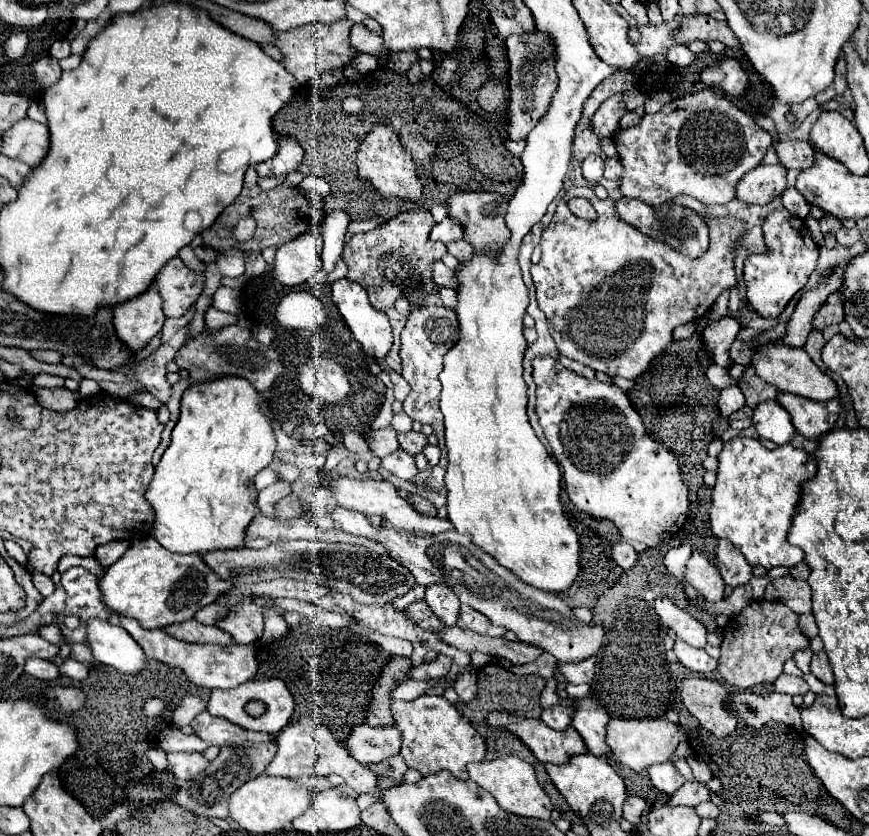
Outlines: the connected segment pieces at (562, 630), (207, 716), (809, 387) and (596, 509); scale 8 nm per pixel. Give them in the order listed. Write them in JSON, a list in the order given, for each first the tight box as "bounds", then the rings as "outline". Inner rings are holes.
[{"bounds":[329,507,603,663],"outline":[[[335,507],[329,517],[333,519],[335,527],[365,537],[369,541],[375,541],[385,547],[385,551],[405,565],[413,575],[415,581],[423,587],[429,585],[449,585],[453,593],[457,593],[459,603],[465,603],[479,613],[483,613],[493,625],[505,627],[507,631],[513,631],[521,641],[531,643],[535,647],[541,647],[549,651],[553,657],[559,659],[559,663],[571,663],[571,661],[583,661],[587,657],[593,657],[601,645],[603,645],[603,629],[597,625],[579,625],[573,611],[567,607],[565,601],[553,601],[559,599],[553,593],[545,593],[541,589],[527,587],[519,577],[509,573],[509,569],[501,567],[493,557],[487,553],[481,553],[469,537],[457,533],[457,531],[445,531],[433,537],[417,537],[411,533],[401,533],[395,529],[387,529],[385,525],[375,527],[365,513],[357,513],[353,509]]]},{"bounds":[191,711,273,747],"outline":[[[201,711],[193,721],[191,727],[195,729],[195,735],[205,739],[209,745],[223,747],[227,745],[241,745],[243,741],[269,741],[273,739],[267,733],[253,733],[247,729],[241,729],[239,725],[233,725],[227,719],[213,717],[209,711]]]},{"bounds":[751,341,837,401],"outline":[[[777,341],[763,343],[755,349],[751,357],[751,365],[757,371],[761,379],[765,379],[769,385],[777,387],[777,391],[787,391],[795,393],[813,401],[827,401],[837,397],[837,385],[829,375],[819,371],[819,367],[811,361],[811,357],[797,347],[787,347],[787,345],[777,345]]]},{"bounds":[533,357,689,549],"outline":[[[551,357],[533,359],[533,379],[537,383],[539,423],[545,431],[545,437],[553,449],[557,463],[563,465],[563,483],[571,503],[577,509],[589,513],[591,517],[613,521],[621,531],[623,539],[641,541],[649,549],[669,541],[671,535],[675,537],[675,533],[685,523],[689,495],[681,479],[679,461],[677,457],[673,457],[671,451],[663,449],[647,433],[643,433],[643,421],[639,413],[631,407],[627,395],[615,385],[579,377]]]}]

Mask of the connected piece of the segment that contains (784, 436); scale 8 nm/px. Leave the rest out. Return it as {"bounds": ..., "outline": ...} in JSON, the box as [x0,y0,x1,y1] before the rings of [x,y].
{"bounds":[753,401,795,445],"outline":[[[777,401],[759,403],[753,411],[753,425],[755,425],[759,437],[769,439],[777,445],[789,443],[791,437],[795,435],[791,415]]]}

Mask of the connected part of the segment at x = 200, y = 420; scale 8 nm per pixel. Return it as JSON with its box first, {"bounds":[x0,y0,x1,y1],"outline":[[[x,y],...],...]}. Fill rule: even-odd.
{"bounds":[145,377,277,553],"outline":[[[217,377],[217,381],[205,381],[205,385],[191,385],[189,389],[185,389],[183,397],[181,397],[181,415],[179,421],[171,433],[171,445],[169,449],[163,453],[159,465],[155,467],[155,475],[153,481],[149,485],[149,491],[145,493],[147,501],[153,505],[157,517],[153,523],[153,531],[151,535],[169,551],[173,553],[207,553],[213,549],[237,549],[243,545],[243,537],[245,537],[245,527],[249,525],[249,521],[259,513],[257,507],[257,491],[253,487],[253,477],[264,469],[273,461],[273,451],[277,447],[277,439],[273,433],[273,425],[271,419],[265,413],[265,397],[253,389],[253,385],[249,385],[249,381],[245,381],[243,377]]]}

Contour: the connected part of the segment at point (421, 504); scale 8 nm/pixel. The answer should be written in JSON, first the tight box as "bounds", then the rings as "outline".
{"bounds":[410,495,437,517],"outline":[[[413,495],[410,498],[410,503],[418,512],[428,514],[427,517],[436,516],[437,514],[437,509],[434,505],[418,495]]]}

